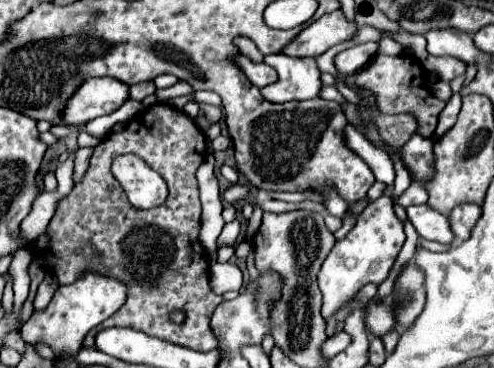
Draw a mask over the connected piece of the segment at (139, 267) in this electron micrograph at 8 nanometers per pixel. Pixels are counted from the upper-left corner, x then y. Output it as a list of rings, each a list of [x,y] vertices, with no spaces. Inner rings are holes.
[[[154,104],[140,116],[136,116],[124,132],[110,132],[102,144],[94,148],[90,168],[84,174],[82,184],[78,184],[68,196],[64,196],[56,204],[56,212],[48,224],[46,236],[50,238],[50,246],[44,252],[46,260],[46,272],[56,276],[58,284],[72,284],[76,278],[80,278],[86,272],[98,272],[112,276],[128,286],[128,298],[124,306],[105,320],[102,324],[93,328],[90,334],[84,338],[82,348],[94,344],[94,336],[103,329],[109,327],[125,327],[140,330],[148,336],[156,336],[160,340],[186,346],[200,352],[210,352],[218,346],[216,336],[210,328],[210,318],[216,310],[216,306],[224,300],[222,296],[214,294],[208,284],[208,260],[204,254],[204,248],[198,240],[200,232],[200,198],[198,198],[198,182],[196,182],[196,168],[204,162],[206,156],[206,136],[200,132],[196,122],[188,118],[184,112],[168,106],[168,104]],[[120,154],[138,154],[142,156],[166,182],[168,182],[168,200],[160,208],[152,210],[138,210],[134,208],[118,184],[118,180],[112,176],[110,166],[112,160]],[[176,308],[186,310],[186,322],[182,326],[176,326],[170,322],[168,314]]]

